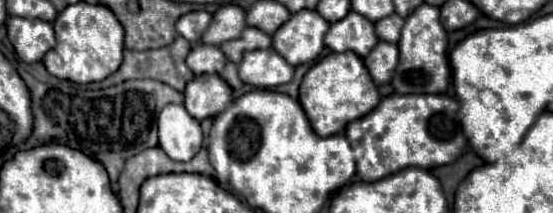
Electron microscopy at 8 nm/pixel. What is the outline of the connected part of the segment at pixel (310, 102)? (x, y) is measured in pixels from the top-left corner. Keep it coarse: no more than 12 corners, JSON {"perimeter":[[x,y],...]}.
{"perimeter":[[330,52],[300,84],[316,134],[380,102],[362,58]]}

